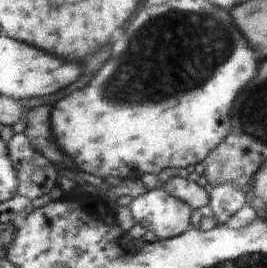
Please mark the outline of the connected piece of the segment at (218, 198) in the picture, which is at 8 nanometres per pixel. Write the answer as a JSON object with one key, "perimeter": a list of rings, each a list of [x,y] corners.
{"perimeter":[[[223,182],[214,186],[209,194],[209,207],[217,221],[224,224],[230,216],[246,204],[245,191],[231,182]]]}

